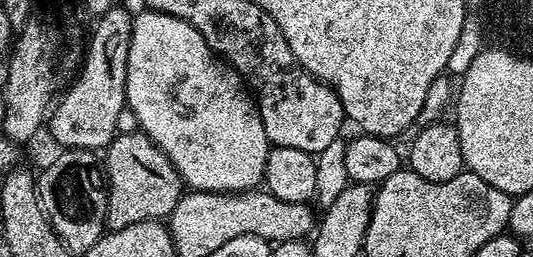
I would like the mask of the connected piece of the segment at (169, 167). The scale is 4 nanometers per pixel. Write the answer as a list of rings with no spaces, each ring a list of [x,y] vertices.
[[[143,131],[118,134],[105,149],[107,228],[112,232],[142,220],[170,217],[173,206],[184,194],[185,185],[169,158]]]

